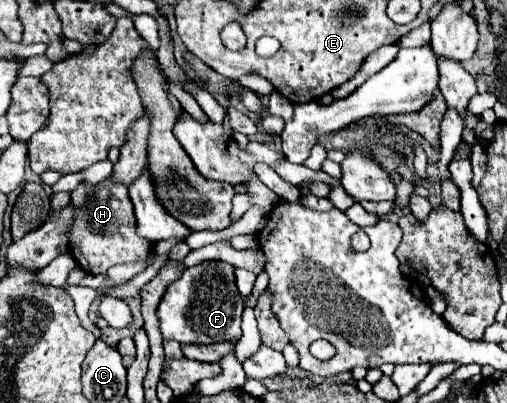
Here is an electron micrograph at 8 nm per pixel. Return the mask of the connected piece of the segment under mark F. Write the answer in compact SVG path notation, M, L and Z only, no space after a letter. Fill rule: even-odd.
M203 261L185 269L183 275L167 287L157 305L163 339L179 341L181 345L209 345L241 339L243 297L237 291L233 271L235 267L223 261Z

